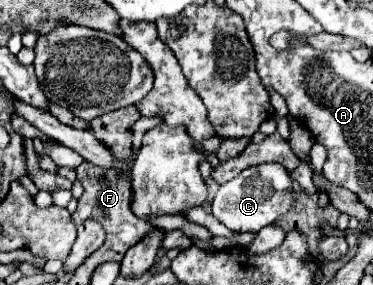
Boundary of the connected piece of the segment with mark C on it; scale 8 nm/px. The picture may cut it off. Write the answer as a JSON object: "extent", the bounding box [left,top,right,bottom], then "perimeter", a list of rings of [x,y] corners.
{"extent":[212,162,298,232],"perimeter":[[[270,162],[270,164],[246,168],[236,178],[226,182],[218,190],[212,210],[214,210],[214,216],[232,230],[258,232],[264,226],[278,222],[280,216],[288,214],[296,206],[296,202],[298,198],[296,198],[296,190],[292,188],[290,172],[282,164]]]}

